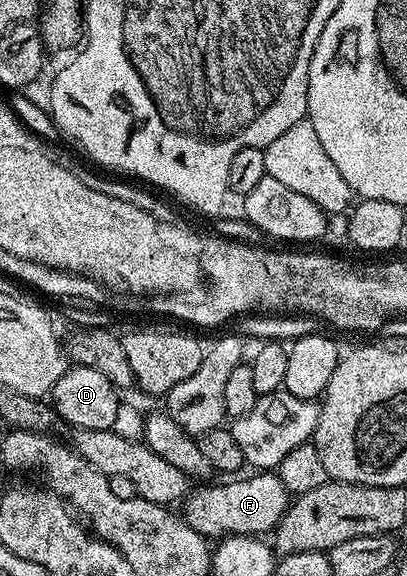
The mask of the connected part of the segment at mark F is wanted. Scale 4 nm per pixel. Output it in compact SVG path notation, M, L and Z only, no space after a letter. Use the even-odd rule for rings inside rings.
M258 471L247 481L234 481L238 479L226 479L223 485L202 485L199 489L194 488L181 502L181 516L188 523L188 527L198 532L205 539L220 539L229 535L266 535L280 523L286 508L290 505L292 494L286 490L284 483L278 478L277 472Z

